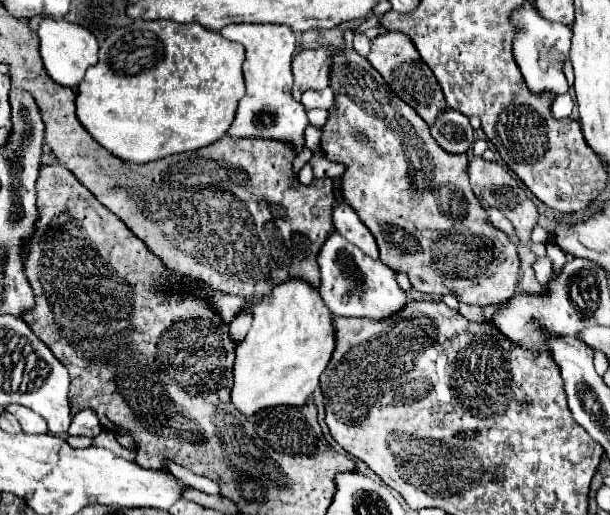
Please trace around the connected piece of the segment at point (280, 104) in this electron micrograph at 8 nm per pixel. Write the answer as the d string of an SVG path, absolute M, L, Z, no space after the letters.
M231 24L221 31L229 41L241 43L247 51L243 63L243 75L247 85L247 95L239 101L235 121L229 127L233 137L267 137L281 139L295 145L297 151L303 149L303 131L307 127L305 107L291 97L293 75L291 59L295 51L295 33L287 25L278 24Z

